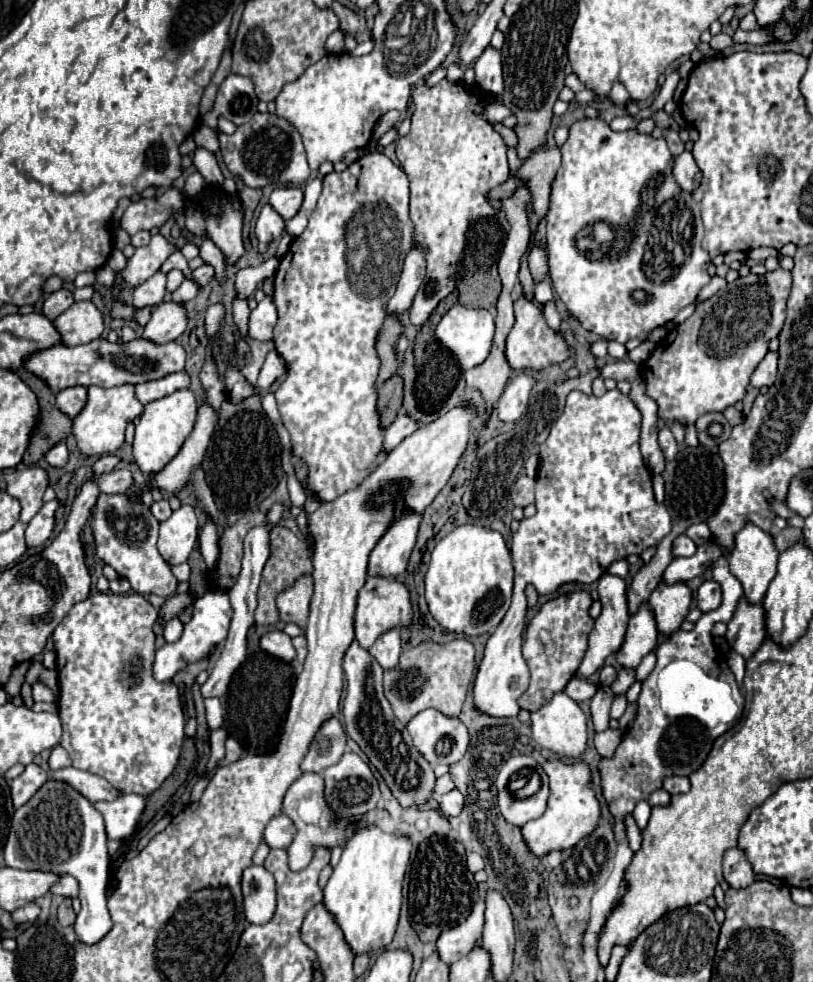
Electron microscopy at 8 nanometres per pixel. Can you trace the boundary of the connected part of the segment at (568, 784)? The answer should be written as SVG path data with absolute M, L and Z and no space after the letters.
M559 759L545 761L543 771L549 775L551 783L551 799L547 811L529 823L523 825L523 837L535 855L545 855L549 851L561 851L575 847L579 839L587 837L599 823L601 805L595 797L595 789L591 787L591 767L585 761L579 763L563 763Z

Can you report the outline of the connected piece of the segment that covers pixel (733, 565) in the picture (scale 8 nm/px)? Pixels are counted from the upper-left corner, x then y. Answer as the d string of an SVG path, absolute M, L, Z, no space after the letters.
M745 523L741 531L735 533L735 547L729 553L729 571L741 581L745 597L751 603L761 603L763 595L767 591L767 583L771 583L771 579L775 577L775 563L777 563L779 551L773 543L773 535L759 529L753 523Z

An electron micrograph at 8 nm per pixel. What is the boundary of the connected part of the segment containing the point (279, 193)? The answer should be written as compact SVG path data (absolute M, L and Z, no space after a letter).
M281 187L275 189L269 197L269 205L283 217L291 219L303 203L303 191L299 187Z

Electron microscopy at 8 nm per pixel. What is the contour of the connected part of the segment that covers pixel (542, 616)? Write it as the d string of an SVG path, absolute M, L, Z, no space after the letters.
M575 591L571 595L561 595L557 599L547 601L539 613L531 619L525 631L525 645L523 657L531 671L531 683L527 691L519 697L519 707L525 711L535 711L551 699L551 695L565 689L569 679L577 673L585 651L587 651L587 637L593 629L593 619L589 615L593 599L587 591Z

